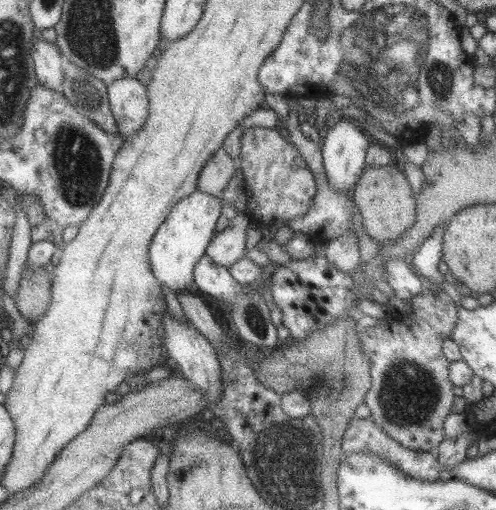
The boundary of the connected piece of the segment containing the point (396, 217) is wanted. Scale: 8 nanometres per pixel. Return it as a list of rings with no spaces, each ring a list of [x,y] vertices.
[[[396,161],[386,166],[364,167],[351,199],[361,215],[364,233],[377,245],[395,241],[415,222],[415,195]]]

